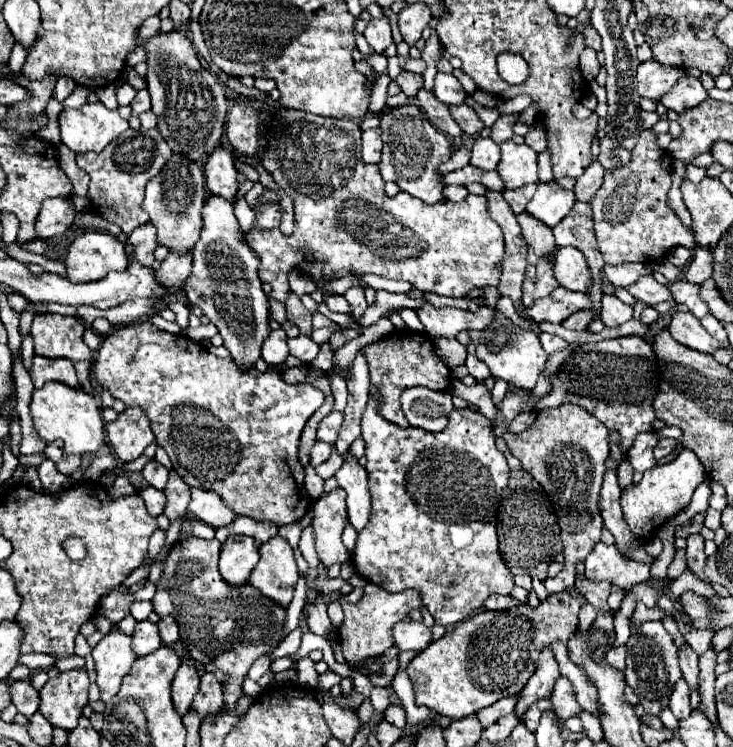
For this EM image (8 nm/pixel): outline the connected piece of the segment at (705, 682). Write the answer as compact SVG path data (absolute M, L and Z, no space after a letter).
M709 647L699 657L699 689L701 689L701 709L703 713L717 723L717 711L715 711L715 659L717 653L713 647Z

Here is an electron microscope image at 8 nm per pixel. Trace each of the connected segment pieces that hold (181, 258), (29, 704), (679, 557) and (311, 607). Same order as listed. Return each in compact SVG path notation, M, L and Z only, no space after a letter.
M187 251L187 255L167 255L161 261L161 269L157 271L157 279L161 283L165 283L167 287L171 287L171 291L175 293L179 285L185 283L185 279L191 275L191 251Z
M29 679L11 683L11 701L19 713L31 717L39 709L39 691L31 685Z
M679 549L679 551L675 553L673 563L669 565L669 577L679 577L685 569L687 569L687 563L685 563L685 549Z
M317 597L313 603L305 601L303 615L307 615L307 625L315 635L331 639L331 621L327 617L327 605L329 603L323 597Z

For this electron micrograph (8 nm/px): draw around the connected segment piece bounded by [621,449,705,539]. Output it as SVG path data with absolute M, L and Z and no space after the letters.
M683 449L677 455L677 459L673 459L671 463L655 465L649 471L645 471L641 483L627 487L621 495L623 515L625 515L625 521L631 527L633 535L641 537L641 539L651 539L653 533L665 521L669 521L673 515L677 515L679 511L683 511L689 505L693 491L703 481L705 481L705 469L703 469L701 461L697 459L697 455L687 449Z

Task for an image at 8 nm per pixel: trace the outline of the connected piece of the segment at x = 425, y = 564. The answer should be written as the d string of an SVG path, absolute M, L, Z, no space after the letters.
M377 397L369 399L361 419L373 511L367 527L357 535L351 563L355 563L359 577L385 591L419 591L433 619L443 627L451 627L479 611L489 595L509 593L515 585L497 543L497 509L501 491L509 481L509 465L495 445L491 421L479 411L453 409L447 427L441 433L429 433L415 427L395 427L379 415L377 405Z

